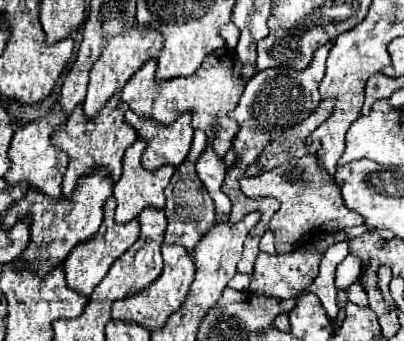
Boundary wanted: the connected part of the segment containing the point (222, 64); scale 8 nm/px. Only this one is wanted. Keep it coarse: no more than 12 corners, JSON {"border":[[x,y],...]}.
{"border":[[235,51],[205,57],[193,75],[155,83],[147,61],[121,89],[135,115],[169,125],[189,111],[223,157],[245,81]]}

